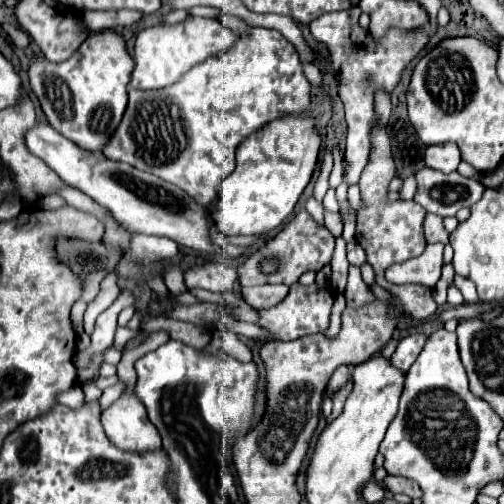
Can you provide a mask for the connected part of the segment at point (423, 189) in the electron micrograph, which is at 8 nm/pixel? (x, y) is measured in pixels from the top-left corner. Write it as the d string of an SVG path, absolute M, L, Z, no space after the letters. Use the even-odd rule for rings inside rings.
M423 167L417 171L415 203L429 213L453 217L459 209L475 205L483 191L485 187L477 179L461 177L457 171L441 173L431 167Z

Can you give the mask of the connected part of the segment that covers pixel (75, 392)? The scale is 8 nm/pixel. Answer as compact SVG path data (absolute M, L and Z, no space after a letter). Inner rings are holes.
M75 383L71 391L67 389L65 393L61 393L61 395L59 395L59 401L61 401L63 405L67 405L67 407L79 407L79 405L85 401L81 385L79 385L79 383Z

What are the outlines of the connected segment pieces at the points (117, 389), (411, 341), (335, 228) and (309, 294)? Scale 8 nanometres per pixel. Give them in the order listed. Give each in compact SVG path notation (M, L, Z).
M119 379L113 387L107 387L105 391L103 391L103 395L101 395L101 407L103 409L107 409L113 401L117 401L119 397L121 397L121 393L125 391L125 383Z
M413 333L407 335L405 339L401 339L395 355L391 357L391 363L403 371L409 371L409 367L413 365L413 361L417 359L417 355L423 351L425 343L427 343L427 335L425 333Z
M325 211L325 227L337 237L337 235L343 231L341 215L339 215L339 213L329 213L329 211Z
M293 283L289 287L289 293L283 301L279 301L273 307L261 309L259 313L259 321L257 325L263 327L267 331L267 337L255 339L257 343L267 343L267 341L293 341L299 339L307 333L321 333L329 327L329 315L331 315L331 307L333 307L333 297L335 291L331 287L317 287L317 283L313 285L301 285L301 283Z

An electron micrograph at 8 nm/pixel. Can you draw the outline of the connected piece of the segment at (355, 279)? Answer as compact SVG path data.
M355 265L349 267L349 279L347 279L345 297L347 297L347 305L349 305L349 307L361 307L363 303L375 299L375 297L371 295L369 287L363 283L363 279L361 279L361 275L359 275L359 269L357 269Z

